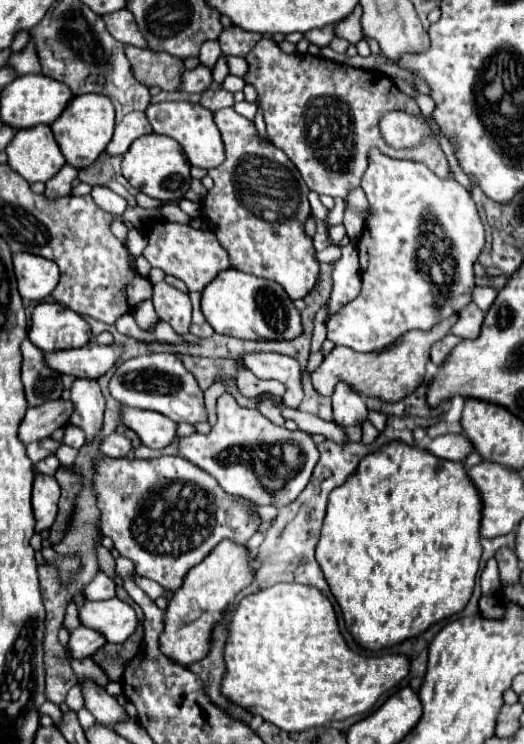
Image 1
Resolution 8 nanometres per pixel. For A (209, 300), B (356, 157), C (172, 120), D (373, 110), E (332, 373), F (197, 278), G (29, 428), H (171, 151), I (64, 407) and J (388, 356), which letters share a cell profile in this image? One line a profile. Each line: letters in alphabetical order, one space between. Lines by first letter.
A
B D
C
E J
F
G I
H

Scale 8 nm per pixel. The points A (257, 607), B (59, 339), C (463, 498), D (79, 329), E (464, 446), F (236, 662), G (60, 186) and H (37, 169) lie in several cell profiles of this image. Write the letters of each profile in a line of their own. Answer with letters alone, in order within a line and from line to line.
A F
B D
C
E
G
H

